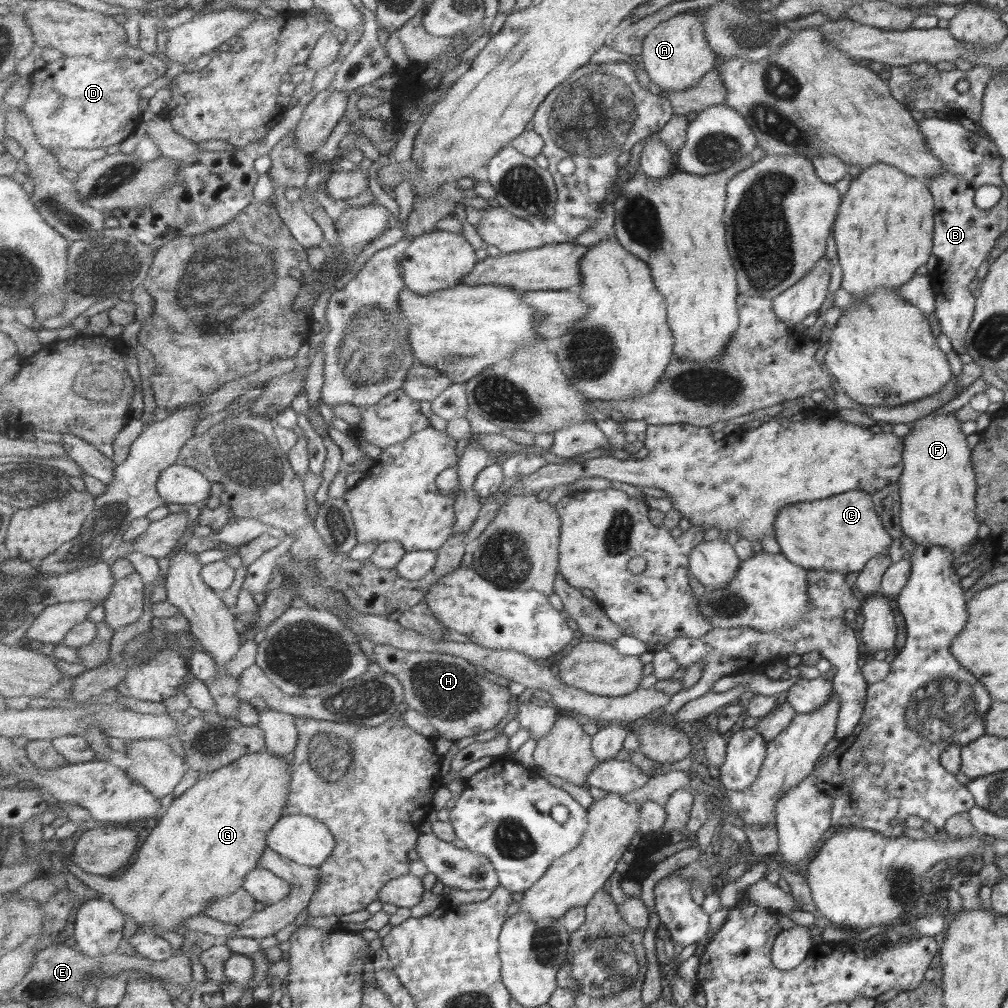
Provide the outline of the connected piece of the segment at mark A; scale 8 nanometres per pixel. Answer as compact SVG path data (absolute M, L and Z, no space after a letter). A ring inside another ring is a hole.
M693 11L675 15L659 23L644 39L642 63L651 81L661 90L685 90L713 68L713 52L704 36L704 24Z

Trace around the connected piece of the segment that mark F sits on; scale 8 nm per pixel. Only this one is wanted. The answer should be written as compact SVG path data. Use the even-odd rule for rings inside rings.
M927 414L927 416L919 417L917 420L913 421L909 432L901 438L902 441L902 471L900 472L899 478L896 480L898 486L898 497L900 498L900 529L904 536L908 536L915 545L935 545L943 548L947 548L951 551L955 557L963 554L962 552L969 546L972 540L976 540L977 527L979 522L975 518L975 503L974 496L976 491L976 484L974 483L974 472L970 463L970 451L971 449L967 447L965 441L965 435L960 429L961 421L956 419L954 414Z

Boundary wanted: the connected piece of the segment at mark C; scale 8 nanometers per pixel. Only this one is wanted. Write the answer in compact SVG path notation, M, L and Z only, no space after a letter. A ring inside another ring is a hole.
M859 489L825 500L783 506L775 515L772 532L780 553L791 564L805 570L823 569L845 574L859 572L872 556L887 555L892 540L873 512L870 494Z

